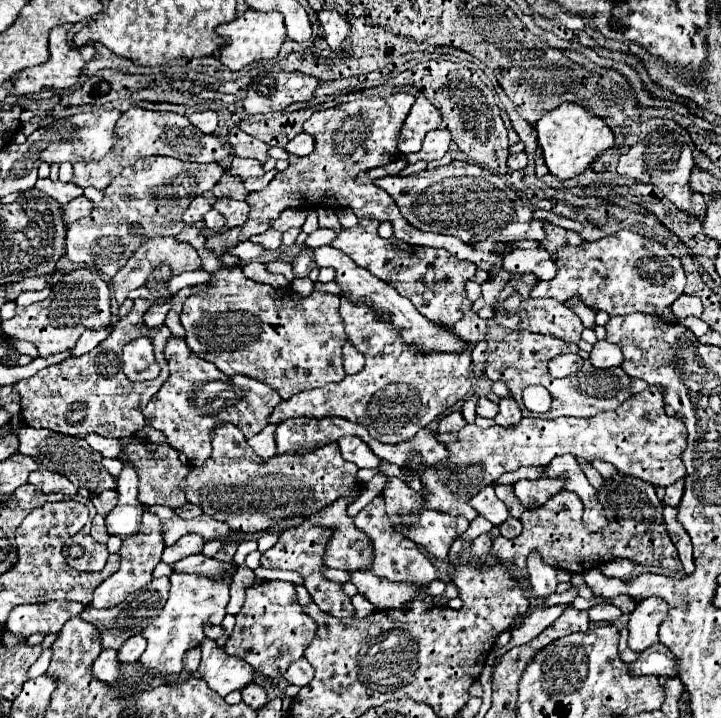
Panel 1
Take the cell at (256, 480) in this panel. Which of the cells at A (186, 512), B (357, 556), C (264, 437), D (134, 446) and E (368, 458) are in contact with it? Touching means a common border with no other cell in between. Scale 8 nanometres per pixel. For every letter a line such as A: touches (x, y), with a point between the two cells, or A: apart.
A: touches (197, 504)
B: touches (326, 507)
C: touches (256, 453)
D: touches (186, 485)
E: touches (344, 458)

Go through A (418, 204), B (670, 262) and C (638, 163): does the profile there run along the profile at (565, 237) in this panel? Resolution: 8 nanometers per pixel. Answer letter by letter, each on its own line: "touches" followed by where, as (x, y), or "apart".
A: touches (544, 232)
B: touches (566, 245)
C: apart

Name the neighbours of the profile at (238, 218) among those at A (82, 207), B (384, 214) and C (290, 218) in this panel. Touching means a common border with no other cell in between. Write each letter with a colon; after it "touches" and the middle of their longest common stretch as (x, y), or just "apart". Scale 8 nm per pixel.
A: apart
B: touches (248, 211)
C: apart

